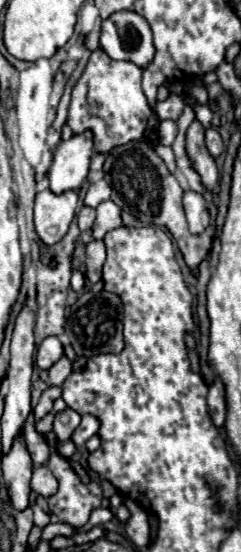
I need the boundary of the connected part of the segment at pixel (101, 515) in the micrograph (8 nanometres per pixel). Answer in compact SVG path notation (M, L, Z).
M98 507L98 509L94 509L94 511L90 513L90 519L88 519L88 523L82 527L82 531L88 531L88 529L92 529L92 527L96 527L96 525L102 525L102 523L108 523L110 519L112 519L112 511Z

